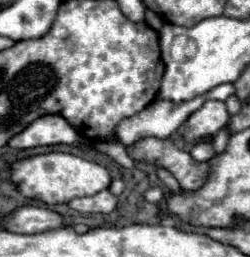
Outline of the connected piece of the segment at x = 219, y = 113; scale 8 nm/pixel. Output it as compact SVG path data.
M207 100L197 112L187 118L183 140L195 144L207 136L215 136L229 122L229 118L231 116L225 108L225 102Z

